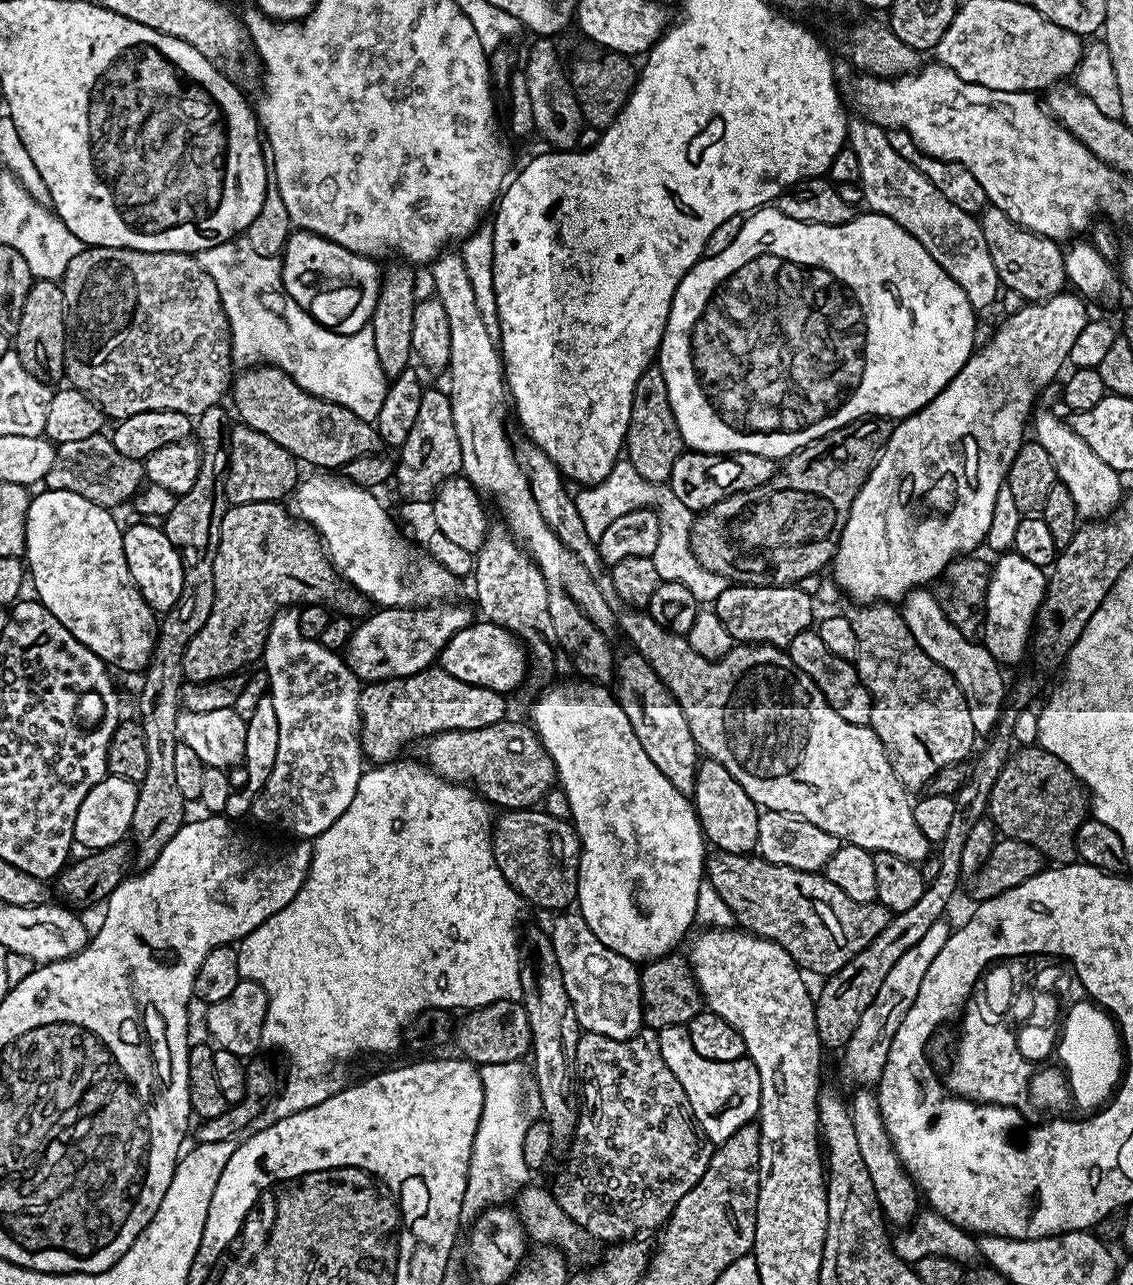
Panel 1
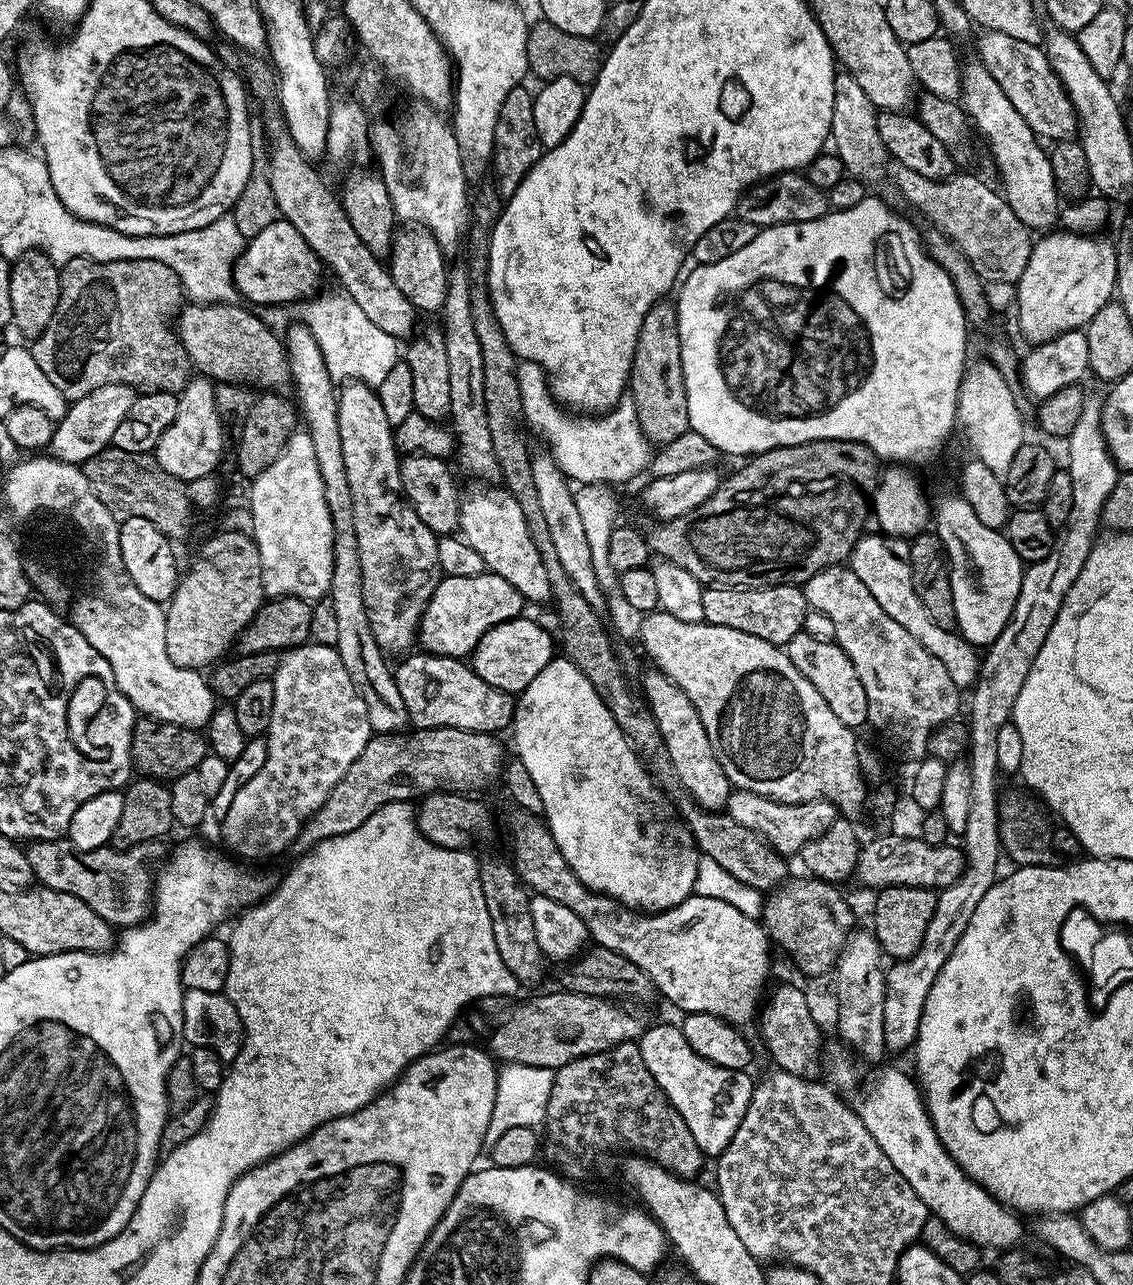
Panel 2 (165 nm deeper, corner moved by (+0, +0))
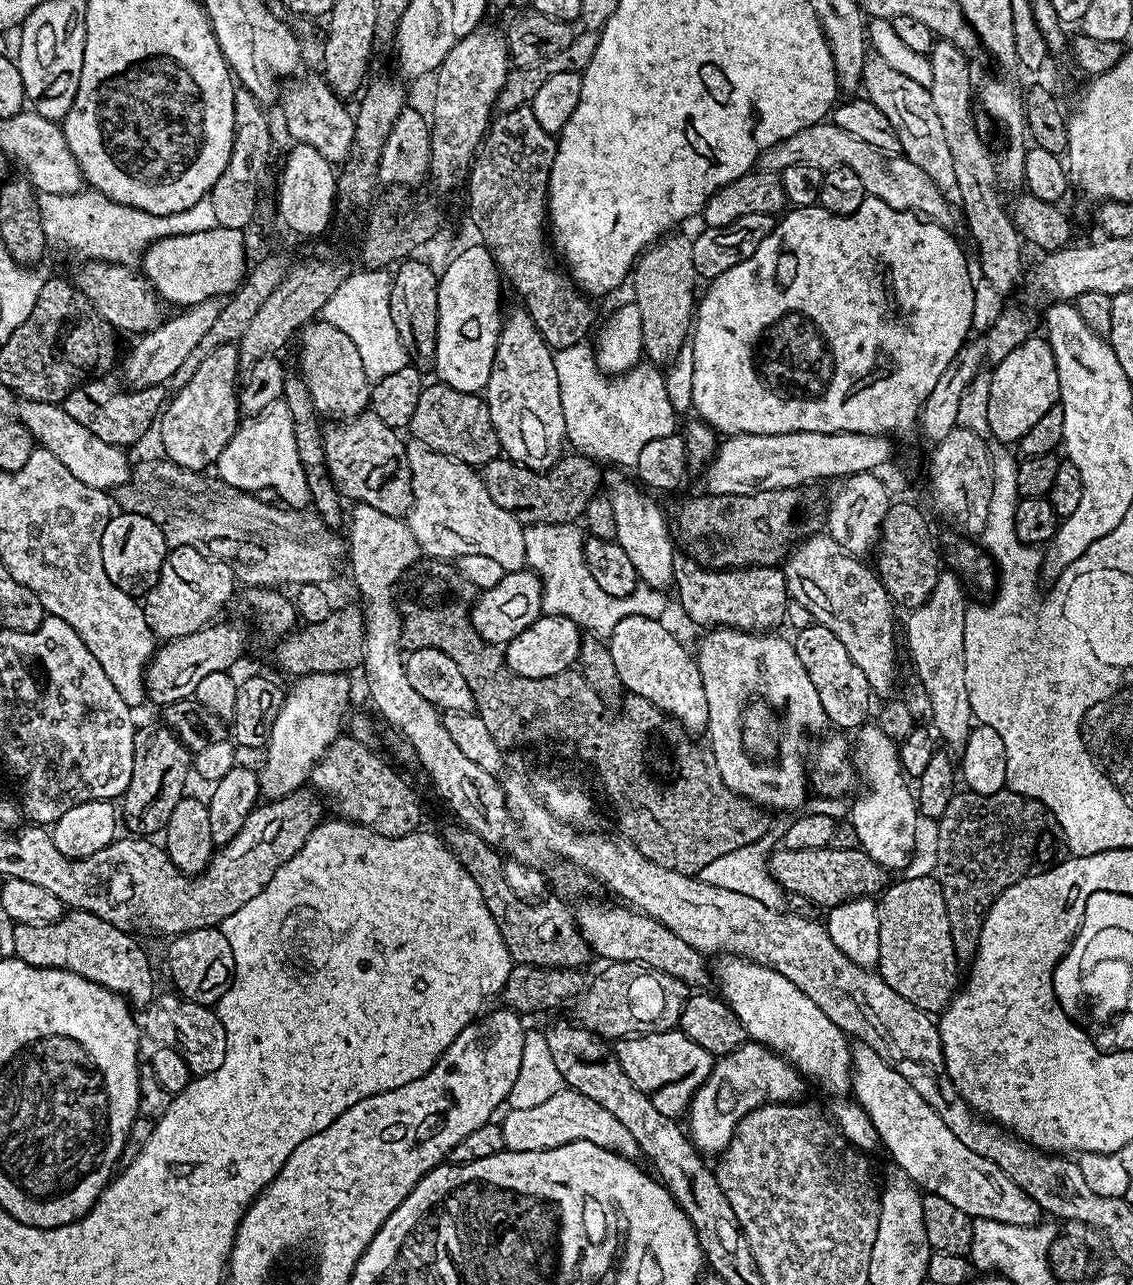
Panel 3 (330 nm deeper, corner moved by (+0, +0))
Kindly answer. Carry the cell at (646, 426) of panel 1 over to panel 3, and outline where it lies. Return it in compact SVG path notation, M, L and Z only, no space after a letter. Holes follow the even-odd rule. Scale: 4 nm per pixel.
M668 234L658 239L651 248L645 248L630 276L630 285L636 291L634 302L642 314L644 356L657 366L664 366L683 348L685 351L694 328L698 303L697 293L692 293L698 283L692 253L693 237L676 235Z

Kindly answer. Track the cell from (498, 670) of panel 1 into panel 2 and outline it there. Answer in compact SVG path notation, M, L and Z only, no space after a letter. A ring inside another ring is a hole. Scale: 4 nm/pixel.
M524 619L507 620L486 630L470 657L470 667L482 682L509 694L524 692L535 676L554 659L552 632L540 627L535 619Z

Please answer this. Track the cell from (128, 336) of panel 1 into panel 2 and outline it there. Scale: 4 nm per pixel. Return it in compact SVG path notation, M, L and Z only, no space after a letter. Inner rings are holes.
M79 256L66 262L60 268L58 306L54 310L54 318L50 318L50 326L46 326L46 330L42 330L42 334L31 341L32 357L34 362L38 362L38 366L42 366L42 374L46 374L46 378L50 378L50 382L54 382L54 386L58 386L64 399L69 402L85 398L92 391L98 390L99 387L110 386L111 384L128 384L129 387L144 394L149 392L175 392L179 394L187 386L193 375L194 367L188 359L187 352L174 331L173 325L171 323L168 325L168 319L171 321L180 312L185 300L186 293L180 284L178 274L174 274L174 270L170 270L168 266L162 266L162 262L146 262L145 260L138 262L98 262L97 260L87 260L85 256Z

